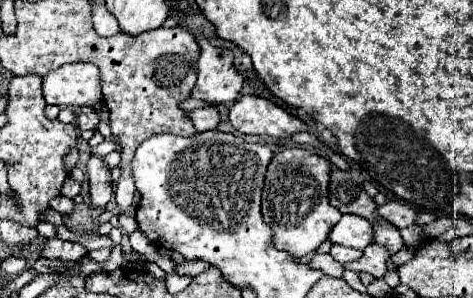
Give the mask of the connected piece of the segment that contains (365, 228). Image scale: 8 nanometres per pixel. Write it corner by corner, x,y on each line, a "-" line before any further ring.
343,215
341,221
331,229
329,239
339,245
365,249
373,241
373,227
359,215

